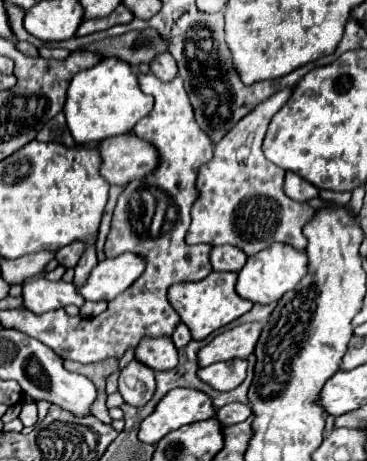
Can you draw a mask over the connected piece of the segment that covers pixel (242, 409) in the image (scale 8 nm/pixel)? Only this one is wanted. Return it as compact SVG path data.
M228 403L216 411L216 419L224 427L246 421L250 415L252 415L252 409L250 409L250 405L244 405L244 403Z

